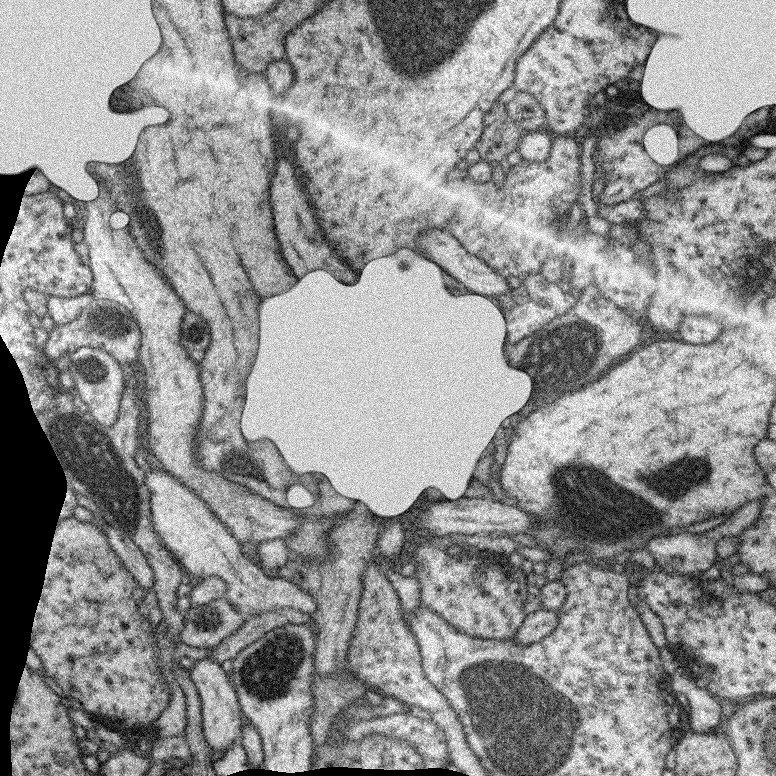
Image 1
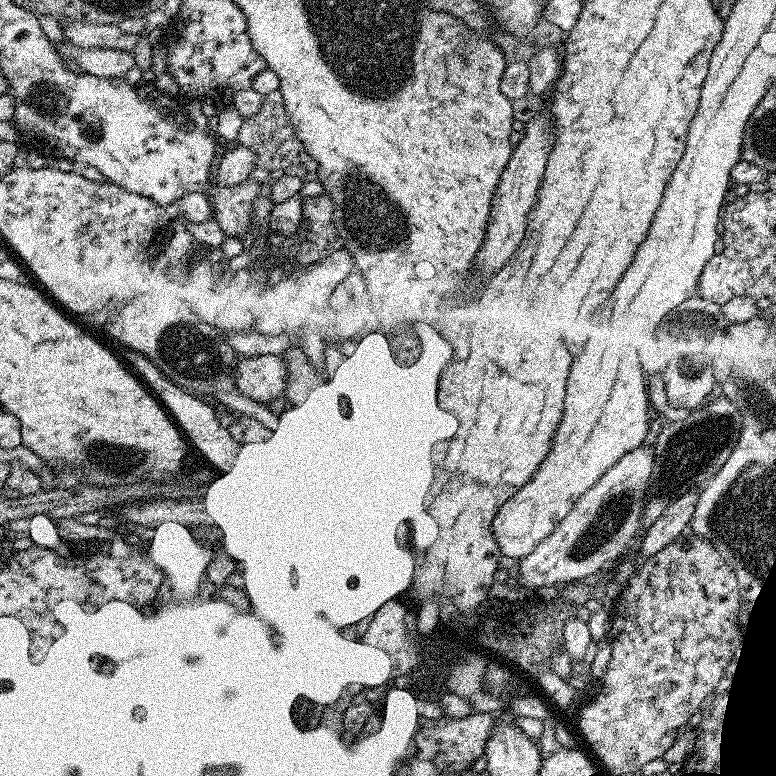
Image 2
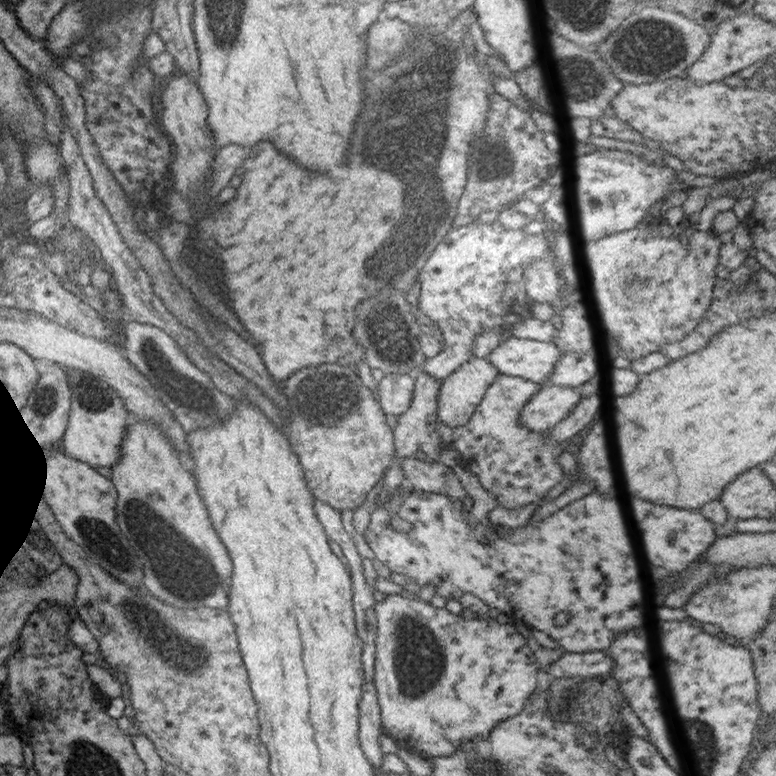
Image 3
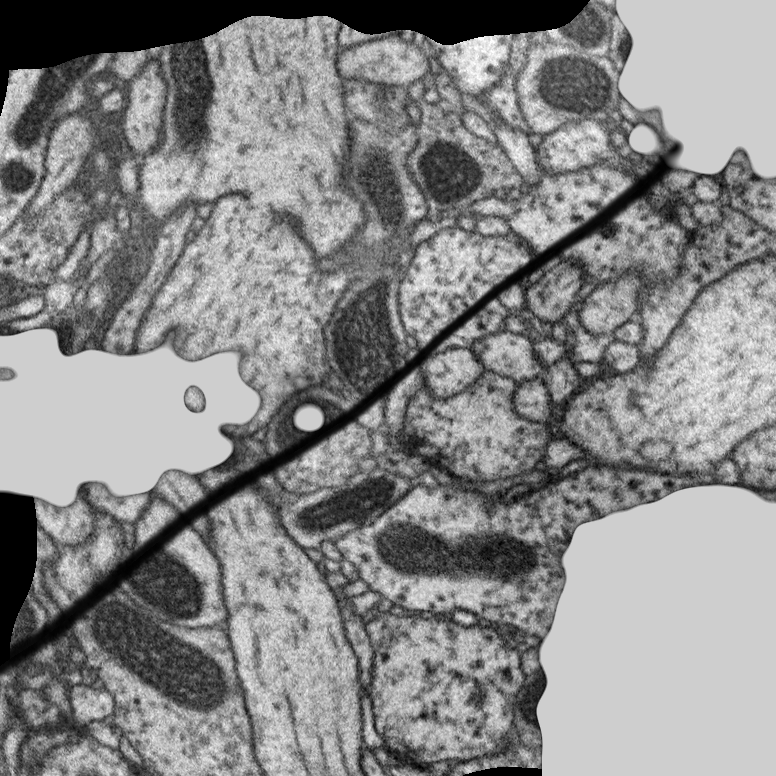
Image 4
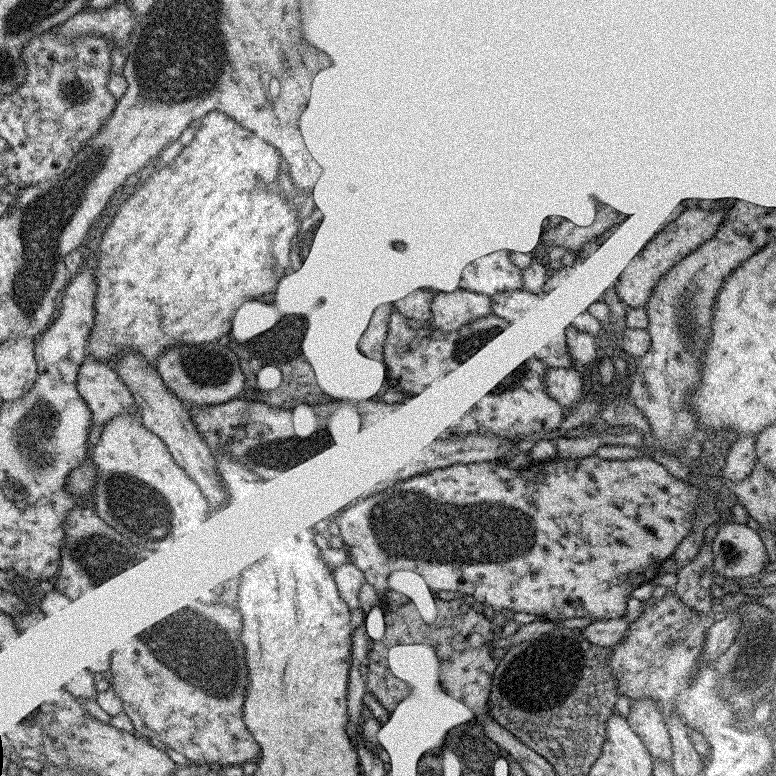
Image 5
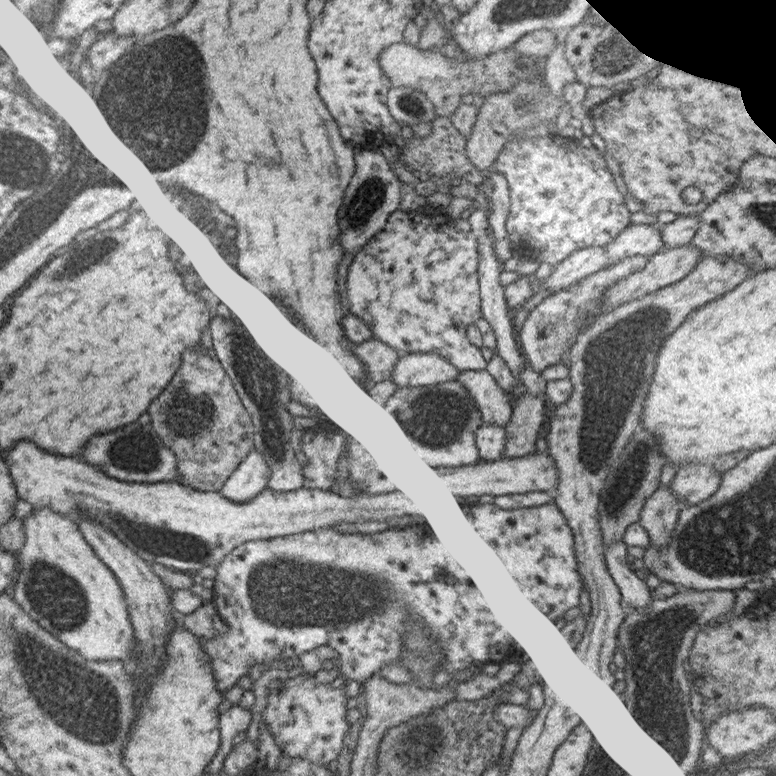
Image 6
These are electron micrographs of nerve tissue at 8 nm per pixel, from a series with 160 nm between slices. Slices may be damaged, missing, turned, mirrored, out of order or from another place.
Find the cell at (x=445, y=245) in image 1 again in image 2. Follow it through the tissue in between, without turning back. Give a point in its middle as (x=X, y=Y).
(x=311, y=288)

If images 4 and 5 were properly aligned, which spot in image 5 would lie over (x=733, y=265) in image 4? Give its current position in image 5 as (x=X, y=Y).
(x=754, y=262)

